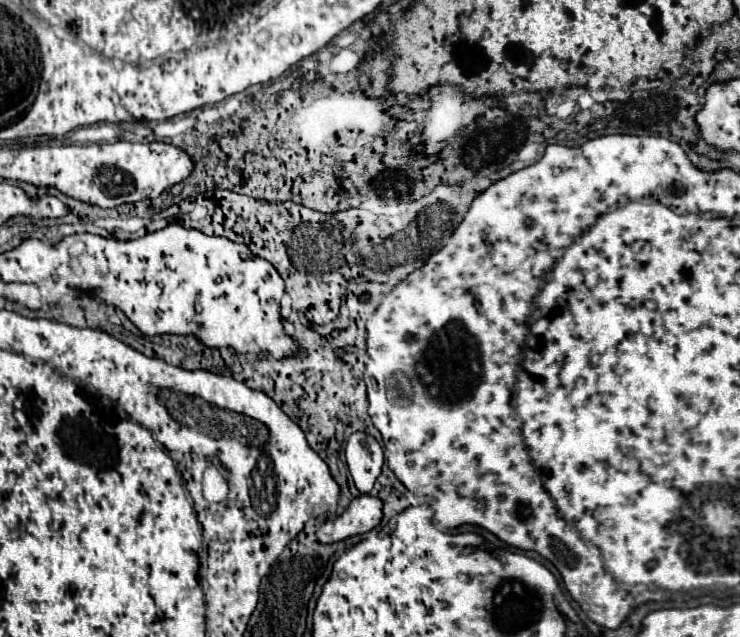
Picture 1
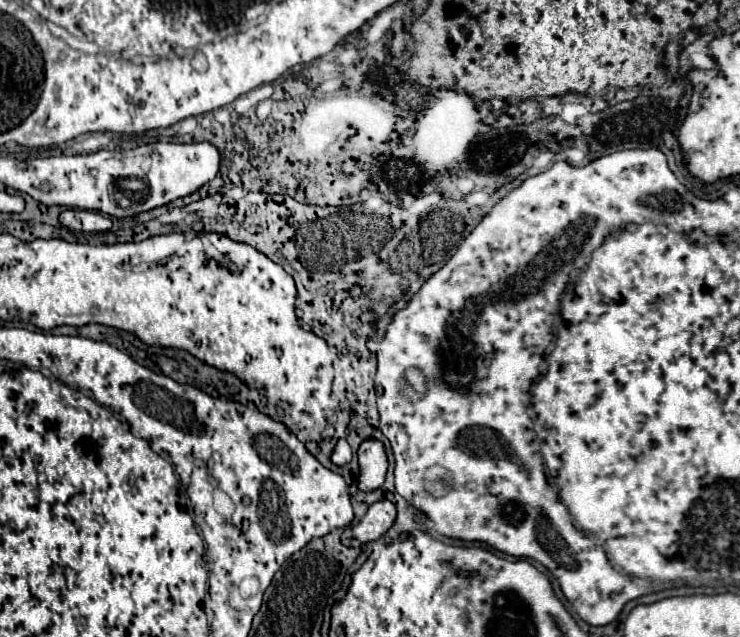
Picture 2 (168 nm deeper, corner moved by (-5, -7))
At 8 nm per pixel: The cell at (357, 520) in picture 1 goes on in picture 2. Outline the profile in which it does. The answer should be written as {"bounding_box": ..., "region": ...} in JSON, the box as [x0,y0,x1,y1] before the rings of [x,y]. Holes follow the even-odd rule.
{"bounding_box":[341,501,395,547],"region":[[[377,501],[373,503],[365,517],[347,527],[343,533],[341,533],[341,543],[345,547],[359,547],[363,543],[369,543],[369,541],[375,541],[379,539],[395,521],[395,505],[391,501]]]}

